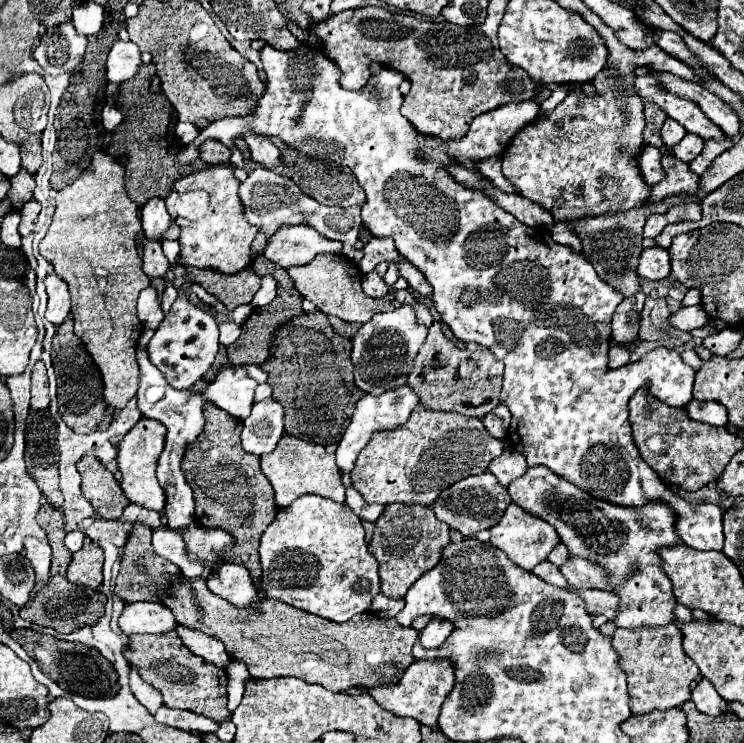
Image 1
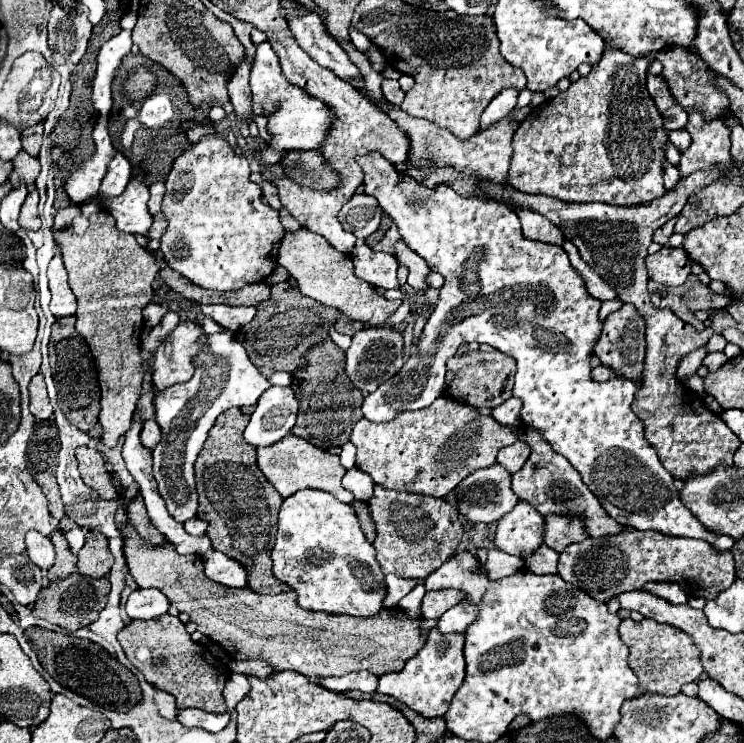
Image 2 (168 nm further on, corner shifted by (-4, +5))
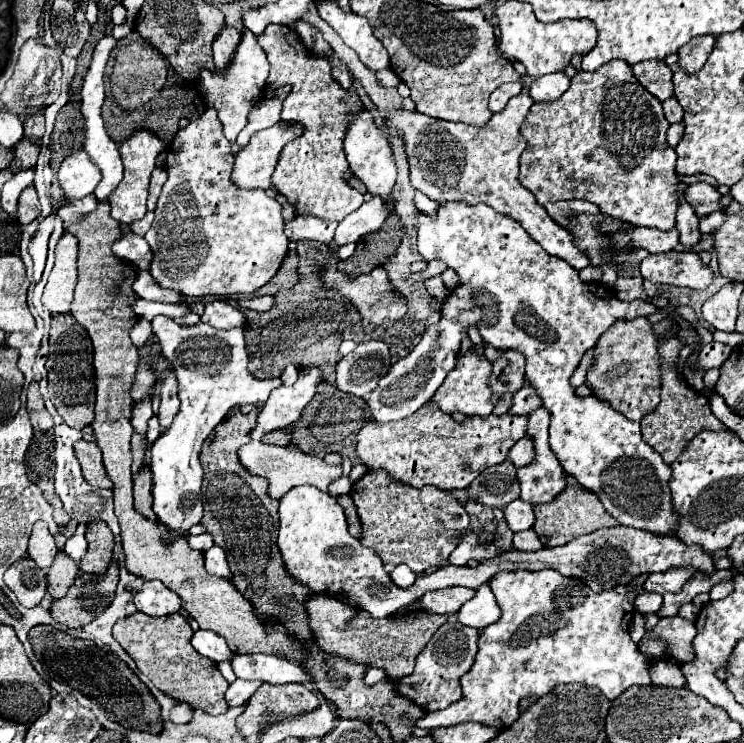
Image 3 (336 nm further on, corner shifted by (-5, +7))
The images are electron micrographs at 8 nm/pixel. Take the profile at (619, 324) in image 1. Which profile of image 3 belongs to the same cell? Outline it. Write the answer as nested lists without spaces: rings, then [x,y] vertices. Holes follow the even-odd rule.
[[[647,317],[617,321],[601,335],[595,345],[595,357],[587,373],[587,383],[591,383],[593,395],[609,401],[613,409],[631,421],[641,421],[645,413],[655,409],[661,389],[659,353]]]

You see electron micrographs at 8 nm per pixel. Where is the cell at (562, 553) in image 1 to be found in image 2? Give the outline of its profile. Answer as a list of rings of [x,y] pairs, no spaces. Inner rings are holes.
[[[544,515],[544,543],[556,553],[564,551],[570,543],[588,539],[586,523],[576,515]]]

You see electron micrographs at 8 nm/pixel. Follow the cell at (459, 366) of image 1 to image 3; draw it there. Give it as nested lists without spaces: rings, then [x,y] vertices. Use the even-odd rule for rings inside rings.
[[[484,342],[484,356],[491,361],[491,375],[489,375],[489,387],[493,389],[493,397],[501,397],[505,393],[517,393],[525,385],[525,357],[519,351],[497,351]]]

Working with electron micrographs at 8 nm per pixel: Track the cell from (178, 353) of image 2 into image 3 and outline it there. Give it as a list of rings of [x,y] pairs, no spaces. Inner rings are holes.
[[[169,369],[165,379],[161,381],[161,407],[159,407],[159,415],[157,415],[161,427],[169,427],[169,423],[173,421],[177,409],[179,409],[177,377],[175,377],[173,369]]]

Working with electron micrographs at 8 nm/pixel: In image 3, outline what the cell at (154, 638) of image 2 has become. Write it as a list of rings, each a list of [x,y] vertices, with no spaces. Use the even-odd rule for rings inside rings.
[[[133,613],[125,619],[119,619],[113,625],[113,637],[137,663],[139,671],[151,679],[151,683],[161,689],[165,695],[189,703],[193,709],[203,709],[209,715],[221,715],[229,709],[225,701],[225,691],[229,683],[219,673],[217,665],[207,657],[201,657],[191,645],[193,629],[183,615],[163,615],[149,617],[145,613]]]

